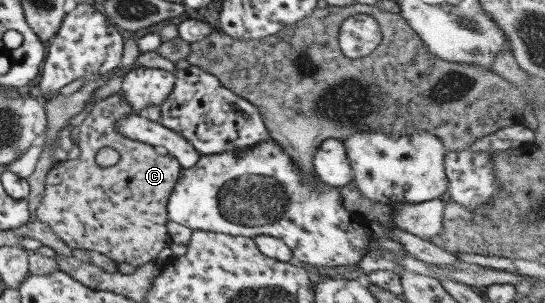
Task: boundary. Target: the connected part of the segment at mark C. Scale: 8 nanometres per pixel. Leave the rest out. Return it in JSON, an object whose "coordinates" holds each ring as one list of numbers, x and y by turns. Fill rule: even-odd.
{"coordinates":[[121,92,95,102,90,113,79,125,80,136,76,145,79,156,64,161,48,172,35,219,47,223,70,249,98,251,116,263,129,263,140,267,158,259,159,253,170,245,170,237,166,232,166,224,169,221,166,216,167,205,170,194,182,176,182,167,173,155,160,154,156,147,130,140,117,132,117,121,130,114,136,114,136,111],[104,147,111,147,119,153,120,160,114,166,102,168,96,164,94,157]]}

